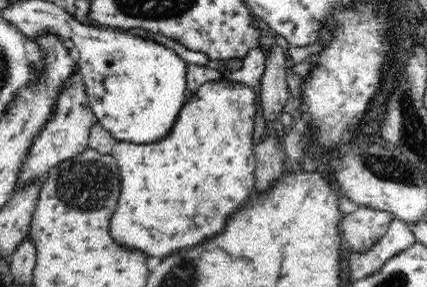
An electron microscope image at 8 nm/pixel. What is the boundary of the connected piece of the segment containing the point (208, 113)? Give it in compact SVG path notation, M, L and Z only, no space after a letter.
M222 76L220 79L209 81L205 85L197 89L197 93L193 93L191 99L183 101L183 107L181 107L181 113L179 113L179 119L175 121L175 125L171 127L171 135L155 141L155 143L147 143L147 145L137 145L136 143L127 143L126 141L119 141L114 145L112 156L117 162L120 173L120 195L119 203L117 203L117 211L115 215L111 217L111 225L109 225L109 235L123 247L129 247L129 249L137 249L141 253L145 253L147 257L157 257L157 259L163 259L171 253L177 253L175 249L189 249L189 247L195 247L199 243L203 243L205 239L211 239L219 233L223 233L223 225L225 221L237 213L239 207L243 207L247 203L247 199L251 197L251 193L255 194L255 166L256 161L254 157L254 145L253 144L253 128L254 128L254 115L256 112L256 101L253 88L245 86L245 84L231 81Z

